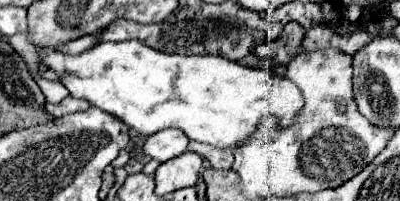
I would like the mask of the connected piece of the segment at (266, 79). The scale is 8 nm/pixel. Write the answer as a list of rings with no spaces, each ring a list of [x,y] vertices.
[[[128,40],[128,42],[100,42],[96,44],[94,48],[78,54],[78,56],[68,56],[68,54],[60,54],[58,50],[44,50],[42,54],[42,64],[56,70],[60,76],[62,76],[62,84],[68,88],[68,92],[74,96],[74,98],[84,98],[88,100],[92,106],[104,110],[104,112],[110,112],[114,114],[116,118],[120,118],[122,122],[126,122],[130,128],[134,128],[136,132],[144,134],[144,136],[150,136],[150,134],[156,134],[164,128],[178,128],[182,130],[190,140],[196,140],[196,142],[204,142],[204,144],[210,144],[210,146],[216,146],[216,148],[230,148],[230,146],[240,146],[244,144],[256,130],[256,126],[262,122],[262,118],[268,118],[268,116],[274,116],[278,120],[278,126],[292,126],[304,106],[304,98],[302,98],[302,92],[296,88],[296,84],[292,80],[288,80],[286,76],[280,76],[272,70],[260,70],[260,68],[248,68],[248,66],[242,66],[238,62],[230,62],[222,56],[180,56],[180,54],[164,54],[164,52],[158,52],[158,50],[150,50],[148,46],[144,46],[140,40]]]

